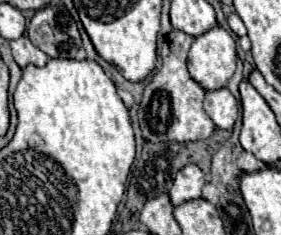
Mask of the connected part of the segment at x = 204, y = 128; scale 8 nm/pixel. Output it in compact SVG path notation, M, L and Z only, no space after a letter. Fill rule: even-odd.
M172 30L162 44L162 68L146 84L138 108L138 120L144 140L188 142L188 140L204 140L214 132L214 122L202 108L204 88L188 74L186 68L186 56L192 40L194 38L188 36L186 32Z

